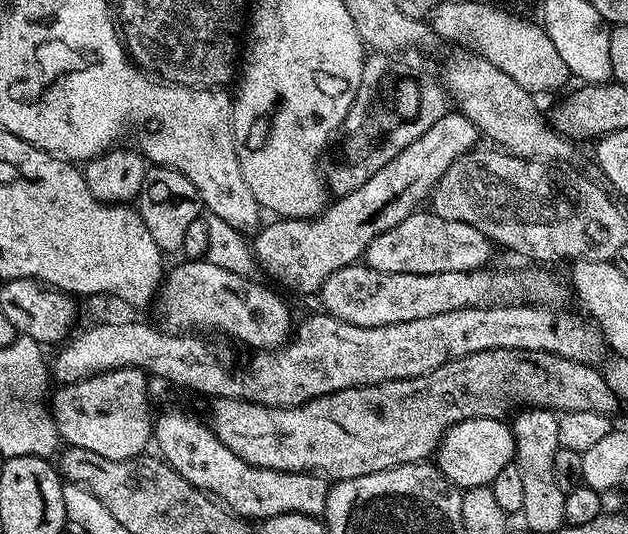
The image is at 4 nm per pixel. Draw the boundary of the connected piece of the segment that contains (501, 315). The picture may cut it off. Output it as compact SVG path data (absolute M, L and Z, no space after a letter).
M513 304L510 308L501 308L505 306L482 306L480 308L460 308L454 312L447 314L435 314L431 318L419 318L415 322L399 322L391 326L351 326L347 322L337 320L334 316L328 314L320 314L321 316L309 316L305 321L298 323L295 328L295 335L284 346L276 350L261 350L256 353L257 356L253 360L253 369L250 372L237 372L233 373L223 361L217 360L217 356L200 340L200 335L197 334L166 334L160 327L152 328L149 324L97 324L94 328L89 329L87 332L79 335L73 343L66 343L61 353L57 358L52 359L51 362L51 376L58 385L74 384L80 380L86 380L91 376L98 376L101 372L110 372L116 368L143 368L146 373L152 374L154 377L166 376L173 384L182 384L185 388L194 388L197 392L202 392L203 395L209 396L208 398L216 398L219 396L230 396L236 400L246 400L252 404L266 404L267 406L275 406L276 408L294 408L300 404L306 404L308 400L314 400L320 396L326 396L332 392L342 392L348 388L365 388L369 384L382 384L388 380L409 380L412 376L422 376L431 370L435 370L439 366L443 366L449 360L458 360L464 356L470 356L476 352L483 350L491 350L492 348L519 348L526 354L536 354L538 352L550 352L556 356L563 358L571 358L575 362L583 362L584 364L596 365L597 359L601 356L601 346L603 348L603 340L596 331L588 332L581 324L576 324L573 320L563 320L556 318L556 316L548 312L545 308L535 308L531 304Z

